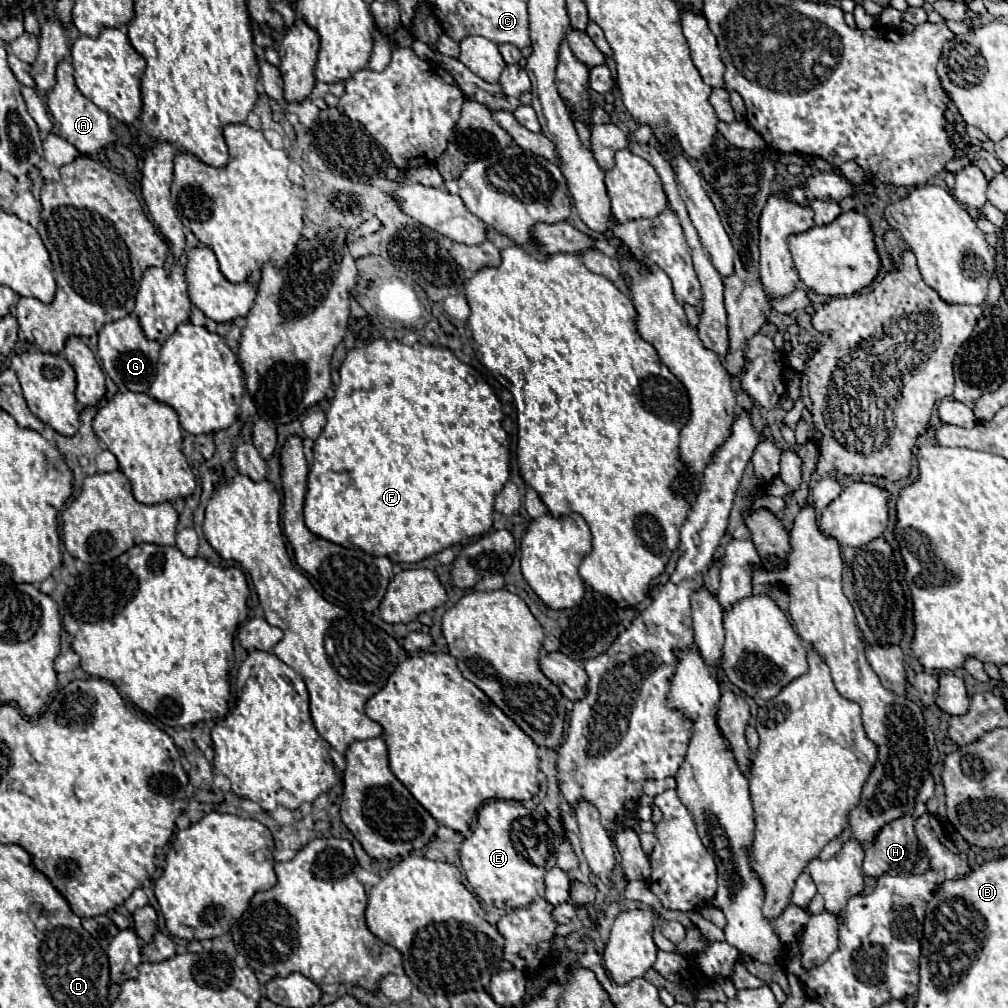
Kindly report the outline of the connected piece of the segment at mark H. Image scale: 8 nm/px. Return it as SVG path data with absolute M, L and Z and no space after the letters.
M902 816L898 820L888 822L886 826L880 828L874 842L864 844L862 848L864 848L864 876L868 878L878 878L884 874L910 876L910 874L922 874L930 870L930 856L916 838L912 816Z

